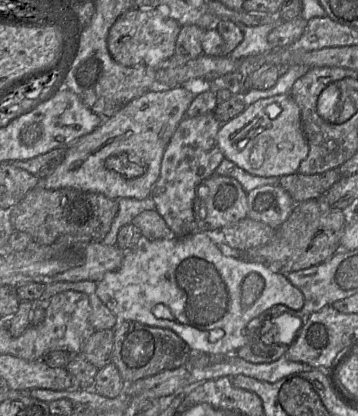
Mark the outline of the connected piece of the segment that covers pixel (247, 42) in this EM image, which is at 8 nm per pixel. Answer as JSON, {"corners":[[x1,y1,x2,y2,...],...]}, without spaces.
{"corners":[[236,23,243,32,242,42,228,55,233,60,241,61,247,57,255,56,272,50,268,42,268,35,278,24,247,26]]}

